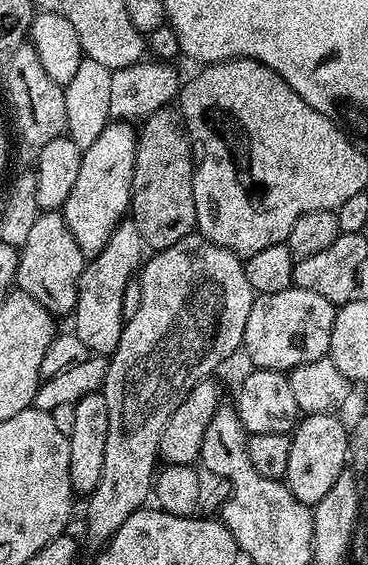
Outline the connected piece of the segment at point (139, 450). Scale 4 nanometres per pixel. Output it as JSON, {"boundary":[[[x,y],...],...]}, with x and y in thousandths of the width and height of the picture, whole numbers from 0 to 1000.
{"boundary":[[[535,411],[516,412],[500,423],[489,423],[489,430],[467,430],[467,437],[410,446],[394,457],[372,496],[380,501],[380,543],[370,549],[370,558],[340,563],[326,607],[315,614],[315,621],[296,627],[288,669],[272,690],[293,713],[293,777],[283,782],[283,821],[272,832],[272,855],[261,855],[261,862],[239,874],[236,887],[245,888],[234,894],[234,950],[250,963],[266,965],[255,968],[285,966],[299,952],[315,947],[315,940],[337,926],[337,919],[348,919],[367,904],[389,899],[405,888],[397,885],[410,885],[413,860],[424,850],[418,821],[432,821],[435,816],[429,793],[435,791],[435,777],[446,770],[446,756],[457,756],[457,742],[467,742],[478,720],[489,720],[489,713],[500,713],[500,706],[522,692],[522,685],[533,685],[533,678],[543,678],[557,667],[590,662],[592,646],[609,644],[636,623],[649,623],[658,618],[663,572],[674,572],[674,550],[685,550],[685,536],[696,524],[690,510],[674,501],[660,457],[649,455],[644,448],[576,430],[563,419],[546,418]]]}

